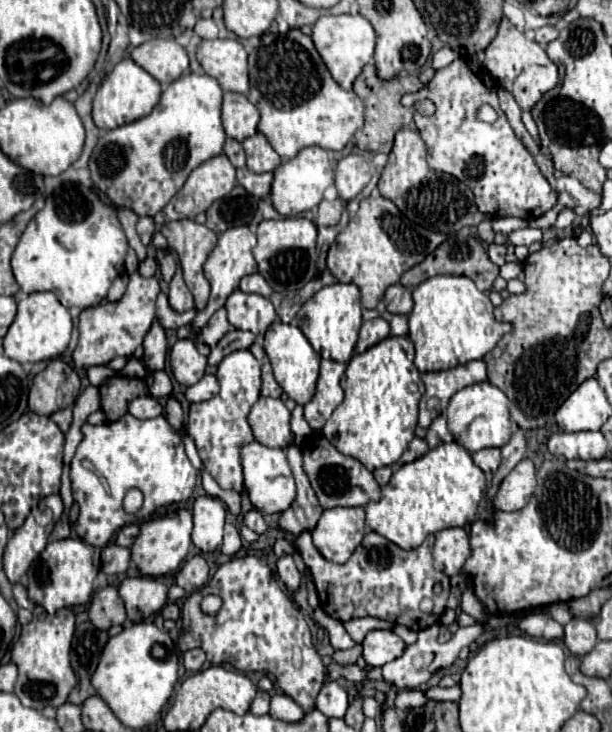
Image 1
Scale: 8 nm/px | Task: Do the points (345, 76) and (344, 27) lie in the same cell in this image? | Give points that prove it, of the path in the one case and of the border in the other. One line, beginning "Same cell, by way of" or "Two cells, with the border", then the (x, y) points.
Same cell, by way of (347, 53)

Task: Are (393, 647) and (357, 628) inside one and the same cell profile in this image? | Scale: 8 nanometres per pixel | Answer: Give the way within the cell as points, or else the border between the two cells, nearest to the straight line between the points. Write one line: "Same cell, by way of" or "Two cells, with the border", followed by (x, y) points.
Two cells, with the border (361, 644), (363, 642), (363, 639), (365, 638), (365, 635), (369, 633), (369, 631), (392, 629)

